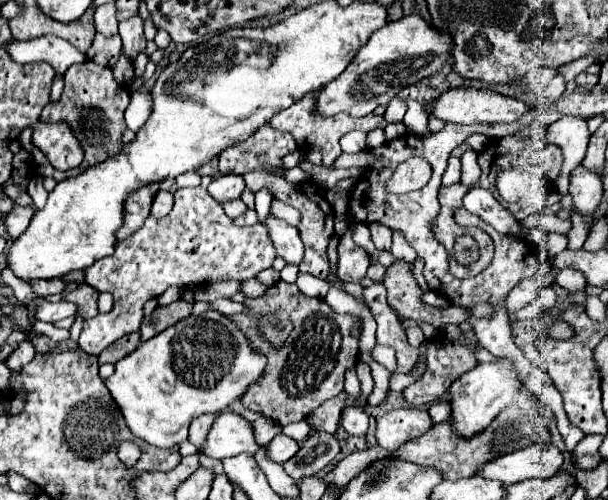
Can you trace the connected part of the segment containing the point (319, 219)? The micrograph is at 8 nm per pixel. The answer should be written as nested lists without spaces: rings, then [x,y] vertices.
[[[251,171],[243,175],[247,187],[251,191],[259,191],[261,187],[269,187],[273,191],[273,195],[277,199],[281,199],[283,203],[289,203],[291,207],[295,207],[301,213],[301,225],[299,225],[299,233],[301,239],[305,243],[305,255],[299,263],[299,271],[303,273],[311,273],[315,277],[327,279],[329,273],[329,263],[327,263],[327,245],[333,237],[333,209],[331,205],[323,199],[323,189],[315,183],[315,181],[305,181],[305,183],[287,183],[283,177],[279,175],[271,175],[271,173],[261,173],[261,171]]]

